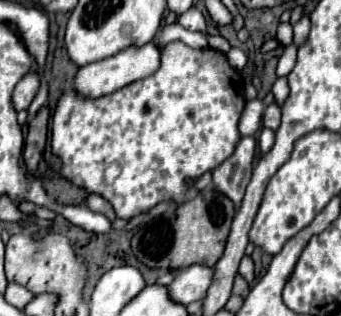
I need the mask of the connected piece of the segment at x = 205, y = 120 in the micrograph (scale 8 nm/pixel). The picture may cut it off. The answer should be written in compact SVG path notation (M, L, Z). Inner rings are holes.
M169 42L163 46L159 70L149 78L137 80L101 98L81 96L75 90L63 92L53 114L51 150L61 160L63 178L85 188L89 194L107 198L117 218L133 218L163 200L181 204L189 182L229 158L241 138L237 124L243 108L245 94L241 74L229 66L225 54L219 56L213 48L195 50L183 42ZM113 162L121 166L121 172L113 184L105 184L103 172Z

